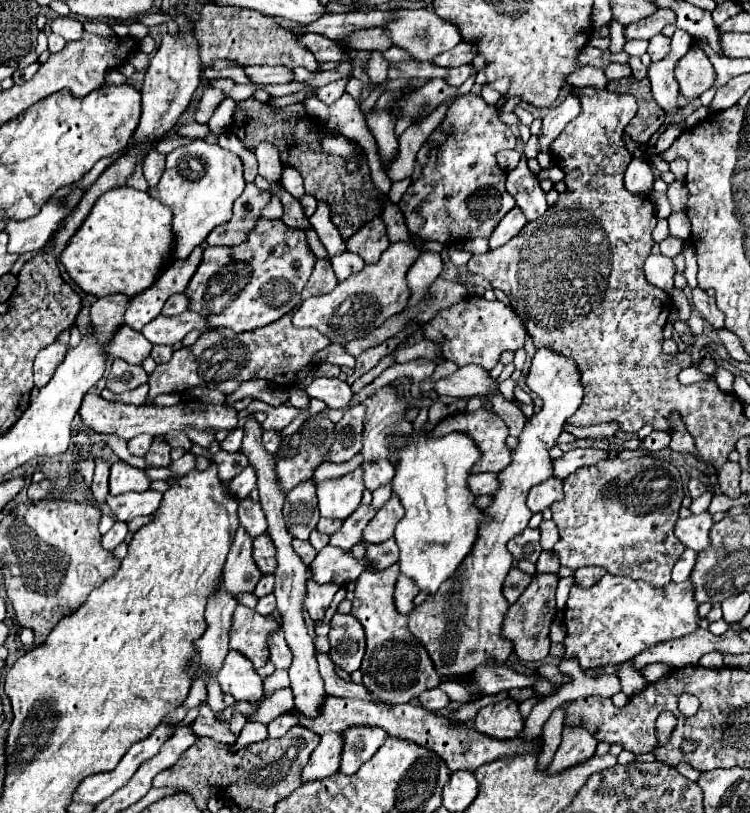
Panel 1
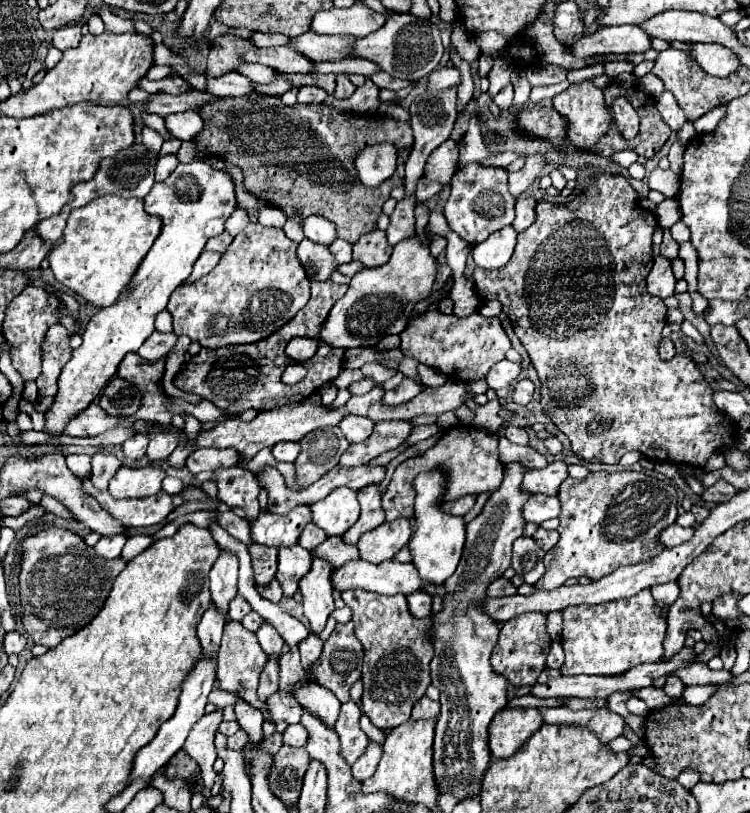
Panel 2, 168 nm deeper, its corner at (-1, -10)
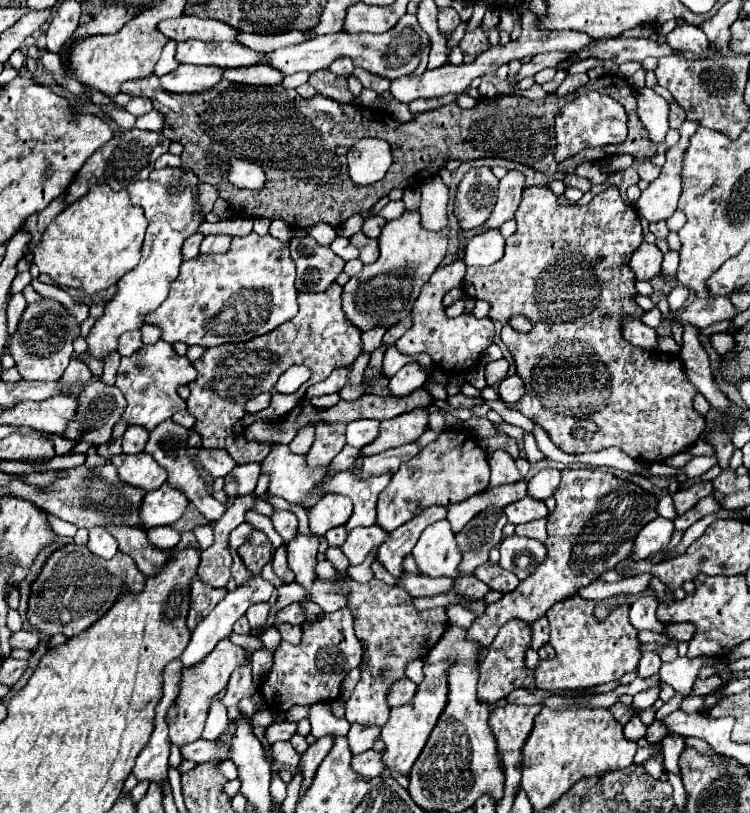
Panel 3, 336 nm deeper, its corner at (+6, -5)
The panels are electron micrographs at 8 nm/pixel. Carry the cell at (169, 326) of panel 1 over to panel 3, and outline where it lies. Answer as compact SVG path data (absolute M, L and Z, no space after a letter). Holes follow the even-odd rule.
M133 330L133 332L125 332L121 338L119 338L119 354L121 356L131 356L133 352L137 352L139 348L143 346L141 342L141 330Z

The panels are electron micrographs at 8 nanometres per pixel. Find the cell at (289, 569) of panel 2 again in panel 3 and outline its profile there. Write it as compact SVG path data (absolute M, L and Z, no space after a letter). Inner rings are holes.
M279 546L273 554L273 572L283 580L283 582L293 582L293 572L287 564L287 554L285 554L285 546Z

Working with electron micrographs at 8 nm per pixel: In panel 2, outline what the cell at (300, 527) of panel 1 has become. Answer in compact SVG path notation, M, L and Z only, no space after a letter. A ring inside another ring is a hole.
M298 505L286 515L260 513L250 523L250 537L254 543L268 547L292 547L298 543L300 529L312 521L310 507Z

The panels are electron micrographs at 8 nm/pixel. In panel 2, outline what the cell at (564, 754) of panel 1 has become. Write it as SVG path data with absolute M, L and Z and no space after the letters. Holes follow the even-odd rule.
M566 707L540 709L544 723L554 725L582 725L592 729L602 743L608 743L624 733L624 719L610 709L582 709L572 711Z

